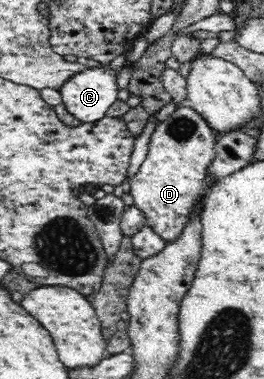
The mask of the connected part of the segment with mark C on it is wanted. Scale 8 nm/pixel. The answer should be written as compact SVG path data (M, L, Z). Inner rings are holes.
M132 48L117 55L109 64L102 64L100 67L87 67L88 69L80 70L80 73L69 77L64 85L59 89L62 101L66 109L80 122L93 122L98 118L104 117L110 105L117 100L118 83L116 82L117 74L127 65L126 52Z

